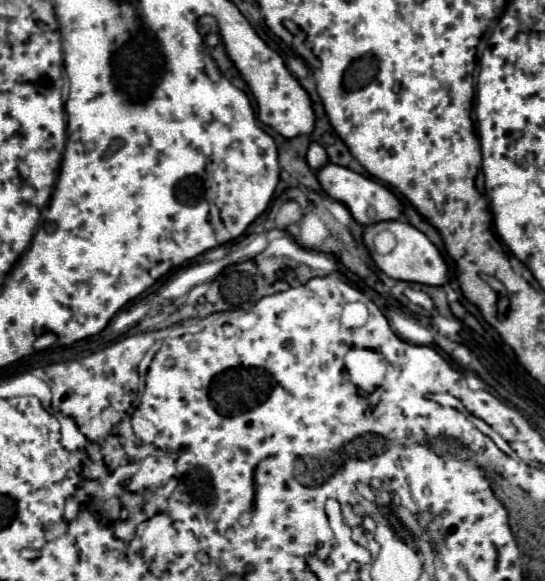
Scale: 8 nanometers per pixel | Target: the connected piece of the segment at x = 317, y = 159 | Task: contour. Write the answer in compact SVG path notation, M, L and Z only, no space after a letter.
M316 142L310 144L310 150L308 150L308 164L312 170L318 170L320 166L324 166L328 162L328 156L326 156L326 150L322 146L318 146Z

